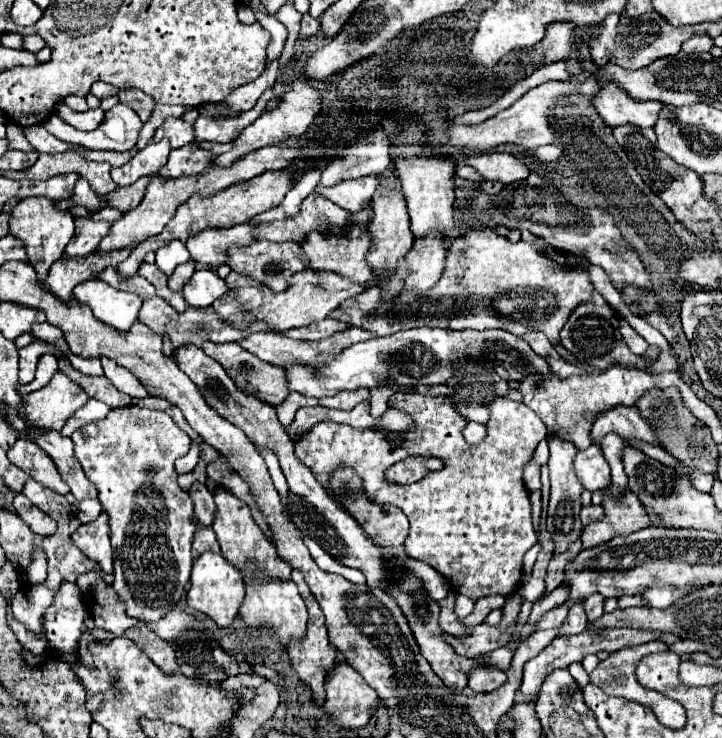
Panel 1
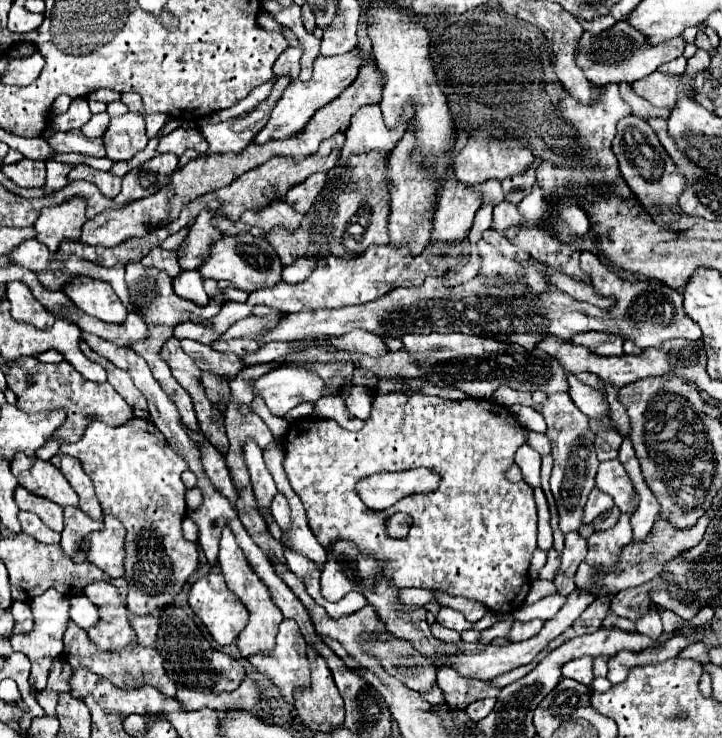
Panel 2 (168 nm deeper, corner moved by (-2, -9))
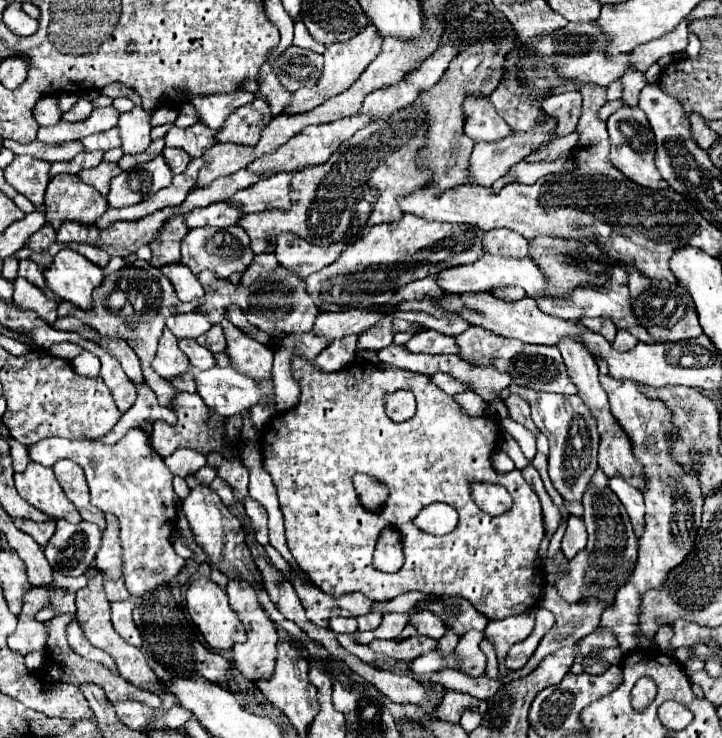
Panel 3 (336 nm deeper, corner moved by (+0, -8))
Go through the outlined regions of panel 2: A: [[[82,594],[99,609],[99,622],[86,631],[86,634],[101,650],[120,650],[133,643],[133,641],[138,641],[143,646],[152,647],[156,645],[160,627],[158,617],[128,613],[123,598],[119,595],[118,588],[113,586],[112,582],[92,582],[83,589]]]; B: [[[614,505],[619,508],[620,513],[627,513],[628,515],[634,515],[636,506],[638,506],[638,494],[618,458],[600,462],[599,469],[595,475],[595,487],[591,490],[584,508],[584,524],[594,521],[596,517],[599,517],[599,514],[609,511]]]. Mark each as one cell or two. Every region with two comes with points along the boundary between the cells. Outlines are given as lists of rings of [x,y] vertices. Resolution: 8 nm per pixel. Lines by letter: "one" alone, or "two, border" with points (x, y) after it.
A: two, border (128, 613), (127, 621), (135, 633), (136, 640)
B: two, border (595, 487), (604, 492), (614, 504)

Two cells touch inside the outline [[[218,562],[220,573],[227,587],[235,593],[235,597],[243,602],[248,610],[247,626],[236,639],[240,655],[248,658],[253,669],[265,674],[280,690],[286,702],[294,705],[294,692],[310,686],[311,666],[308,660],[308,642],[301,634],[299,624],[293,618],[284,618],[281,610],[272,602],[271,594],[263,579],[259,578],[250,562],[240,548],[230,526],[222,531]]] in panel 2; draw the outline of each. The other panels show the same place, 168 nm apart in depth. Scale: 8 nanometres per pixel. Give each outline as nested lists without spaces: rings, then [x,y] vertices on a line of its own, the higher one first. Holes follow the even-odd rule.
[[[230,526],[223,528],[218,550],[218,562],[221,566],[220,573],[222,573],[227,587],[235,593],[235,597],[239,598],[240,602],[243,602],[249,614],[247,626],[236,639],[236,646],[238,646],[240,655],[248,658],[252,654],[268,653],[274,649],[279,623],[283,621],[284,617],[275,602],[272,602],[267,585],[264,585],[263,579],[259,578],[255,570],[252,569],[250,562],[247,561]]]
[[[284,618],[279,623],[274,649],[268,653],[252,654],[248,657],[251,667],[265,674],[280,690],[286,702],[294,705],[294,692],[310,686],[311,666],[308,660],[308,642],[301,634],[299,624],[293,618]]]

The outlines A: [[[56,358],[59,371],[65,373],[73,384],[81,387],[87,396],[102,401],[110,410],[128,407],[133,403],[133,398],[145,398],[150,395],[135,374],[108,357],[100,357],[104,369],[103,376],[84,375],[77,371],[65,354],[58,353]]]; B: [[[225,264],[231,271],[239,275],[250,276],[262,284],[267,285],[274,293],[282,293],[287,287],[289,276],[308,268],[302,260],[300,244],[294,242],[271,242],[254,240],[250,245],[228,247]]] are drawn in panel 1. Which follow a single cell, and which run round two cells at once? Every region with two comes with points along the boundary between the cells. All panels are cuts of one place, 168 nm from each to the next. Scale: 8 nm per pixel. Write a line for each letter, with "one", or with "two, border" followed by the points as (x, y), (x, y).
A: two, border (104, 374), (119, 390), (132, 398)
B: one

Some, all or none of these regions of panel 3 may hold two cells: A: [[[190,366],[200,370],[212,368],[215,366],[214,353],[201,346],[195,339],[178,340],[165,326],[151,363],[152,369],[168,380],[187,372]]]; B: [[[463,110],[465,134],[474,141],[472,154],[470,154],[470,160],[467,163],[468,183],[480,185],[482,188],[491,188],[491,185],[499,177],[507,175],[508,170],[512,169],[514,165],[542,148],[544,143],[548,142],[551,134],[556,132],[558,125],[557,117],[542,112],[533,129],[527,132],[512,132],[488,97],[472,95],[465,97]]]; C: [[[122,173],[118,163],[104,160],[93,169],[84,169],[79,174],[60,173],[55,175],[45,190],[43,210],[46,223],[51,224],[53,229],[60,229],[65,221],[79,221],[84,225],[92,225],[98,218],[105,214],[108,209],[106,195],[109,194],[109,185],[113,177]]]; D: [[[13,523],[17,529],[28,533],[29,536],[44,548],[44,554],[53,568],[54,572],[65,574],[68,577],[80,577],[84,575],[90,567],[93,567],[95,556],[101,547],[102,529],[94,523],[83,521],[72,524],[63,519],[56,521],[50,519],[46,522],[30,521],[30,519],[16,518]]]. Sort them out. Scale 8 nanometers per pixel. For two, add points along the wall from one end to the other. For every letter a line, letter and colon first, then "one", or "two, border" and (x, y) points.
A: two, border (178, 340), (178, 348), (188, 359), (190, 365)
B: two, border (511, 131), (498, 140), (481, 140), (474, 143)
C: two, border (78, 174), (84, 182), (105, 196)
D: two, border (55, 521), (55, 530), (44, 545), (44, 548)

